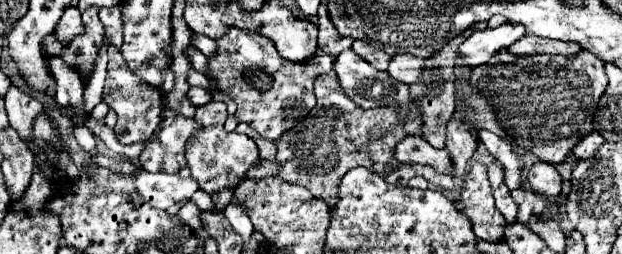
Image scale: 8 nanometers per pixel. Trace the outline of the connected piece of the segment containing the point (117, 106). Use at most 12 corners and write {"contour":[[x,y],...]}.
{"contour":[[109,46],[103,100],[119,142],[141,142],[161,124],[161,96]]}

